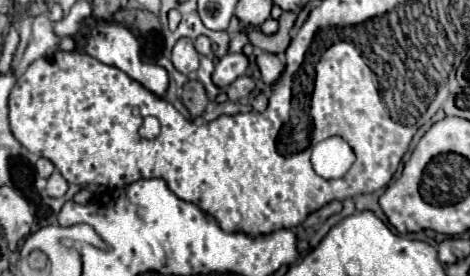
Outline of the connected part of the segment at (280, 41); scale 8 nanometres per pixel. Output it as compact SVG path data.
M281 25L281 29L275 35L263 35L261 31L247 31L249 43L257 49L263 49L267 53L283 53L287 49L289 39L289 29Z

